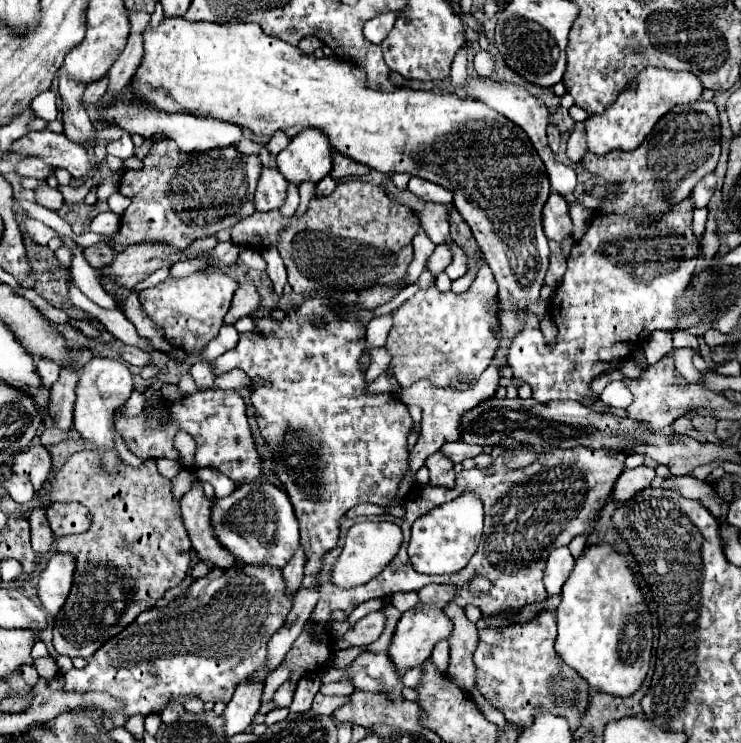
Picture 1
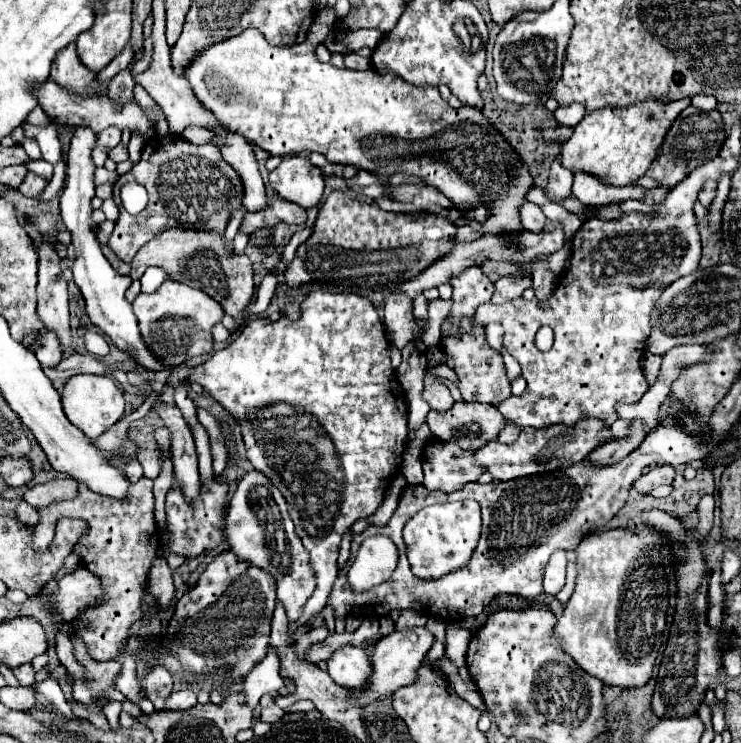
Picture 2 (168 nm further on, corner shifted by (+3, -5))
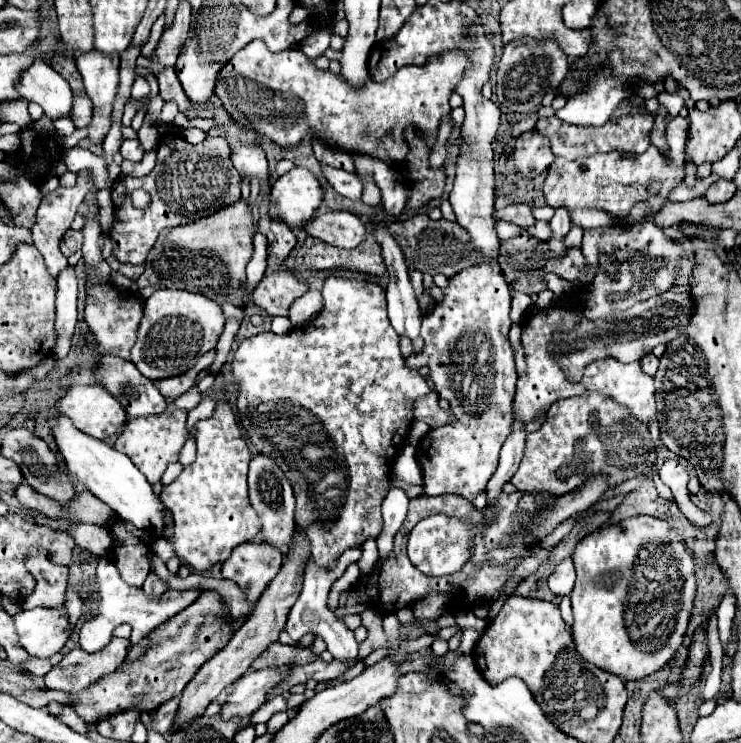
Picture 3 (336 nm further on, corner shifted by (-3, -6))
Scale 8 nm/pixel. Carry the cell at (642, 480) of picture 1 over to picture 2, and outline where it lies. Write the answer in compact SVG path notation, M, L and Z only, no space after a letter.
M657 465L657 467L653 467L649 473L641 475L641 477L635 481L633 489L635 489L637 493L649 493L651 489L655 489L655 487L659 487L659 485L669 485L669 483L673 483L673 479L675 479L675 469L673 469L671 465Z

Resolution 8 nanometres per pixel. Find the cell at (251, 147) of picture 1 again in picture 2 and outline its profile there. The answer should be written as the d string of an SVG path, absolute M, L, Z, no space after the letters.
M187 127L183 131L183 139L189 143L207 143L211 141L211 133L205 131L203 127Z

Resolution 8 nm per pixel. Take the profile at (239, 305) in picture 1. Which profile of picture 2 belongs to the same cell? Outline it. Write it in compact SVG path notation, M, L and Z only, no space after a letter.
M171 227L163 233L155 235L153 241L143 245L135 259L131 261L131 279L141 279L147 267L161 267L165 273L179 283L187 283L189 287L197 287L217 299L223 311L237 319L249 305L255 283L253 283L253 269L251 261L245 253L233 253L233 245L225 241L225 235L213 231L193 231L183 227Z

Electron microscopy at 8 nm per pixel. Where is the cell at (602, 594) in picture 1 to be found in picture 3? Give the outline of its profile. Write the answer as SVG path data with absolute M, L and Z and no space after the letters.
M633 516L609 524L585 536L573 554L577 582L571 592L573 626L571 636L577 652L601 670L621 680L641 680L661 670L679 648L687 630L695 596L693 552L671 530L665 520L653 516Z

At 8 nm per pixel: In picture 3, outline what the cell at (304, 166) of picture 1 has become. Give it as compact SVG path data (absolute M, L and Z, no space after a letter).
M295 166L287 174L275 180L271 186L273 208L271 216L279 216L291 228L301 228L311 220L323 202L323 188L317 176L307 168Z

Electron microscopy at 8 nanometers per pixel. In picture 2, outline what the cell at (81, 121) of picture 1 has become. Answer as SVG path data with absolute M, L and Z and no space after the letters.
M73 43L73 47L65 47L65 51L53 59L51 79L69 91L87 91L87 87L95 81L95 73L91 73L81 59L77 59L77 49Z

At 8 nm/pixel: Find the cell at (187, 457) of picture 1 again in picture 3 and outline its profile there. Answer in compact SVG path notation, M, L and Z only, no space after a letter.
M103 356L99 360L99 374L97 374L99 384L103 384L111 394L115 394L115 398L123 404L123 408L127 410L129 416L141 416L143 412L147 414L161 414L163 410L167 410L167 400L159 394L157 386L153 380L147 380L137 368L135 364L127 362L127 360L119 360L115 356Z

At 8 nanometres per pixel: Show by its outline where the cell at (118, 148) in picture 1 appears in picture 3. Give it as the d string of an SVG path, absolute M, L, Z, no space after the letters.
M123 140L121 144L121 156L129 162L139 162L143 158L143 150L141 150L141 144L139 140Z

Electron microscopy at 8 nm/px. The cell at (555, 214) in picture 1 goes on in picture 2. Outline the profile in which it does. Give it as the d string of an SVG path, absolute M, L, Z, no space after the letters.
M525 201L521 205L521 225L523 229L527 231L533 231L533 233L539 233L543 229L543 223L545 223L545 215L541 213L541 209L529 201Z

